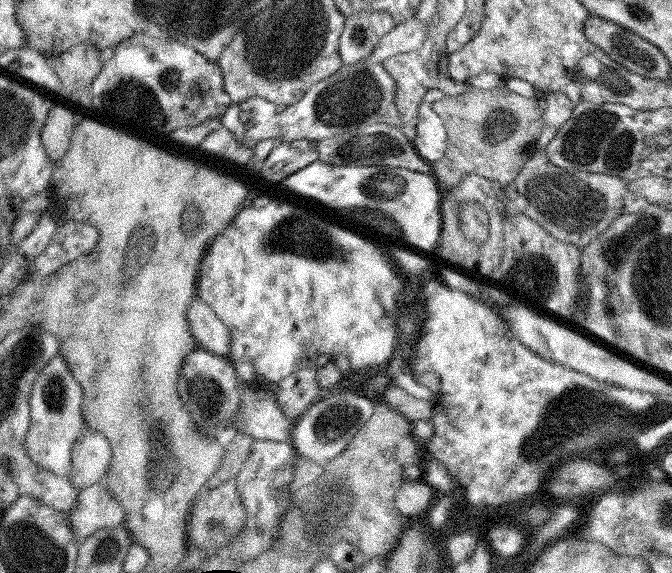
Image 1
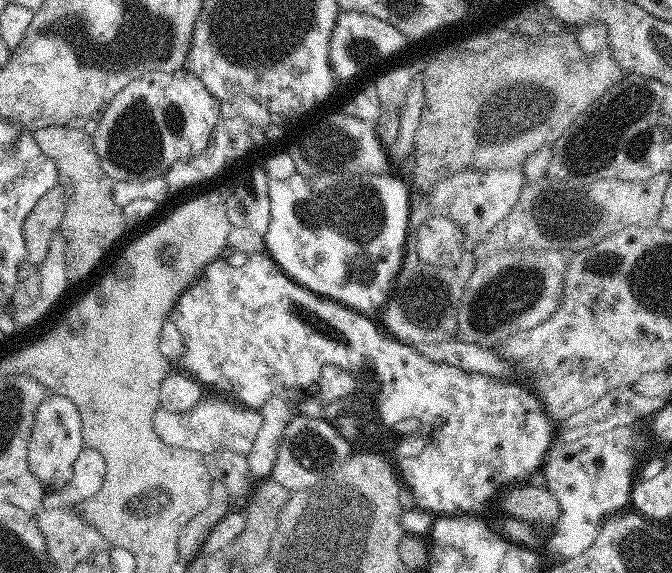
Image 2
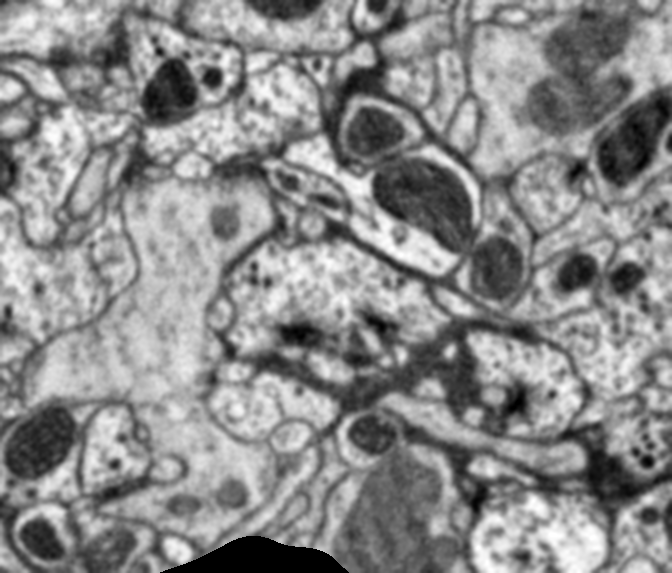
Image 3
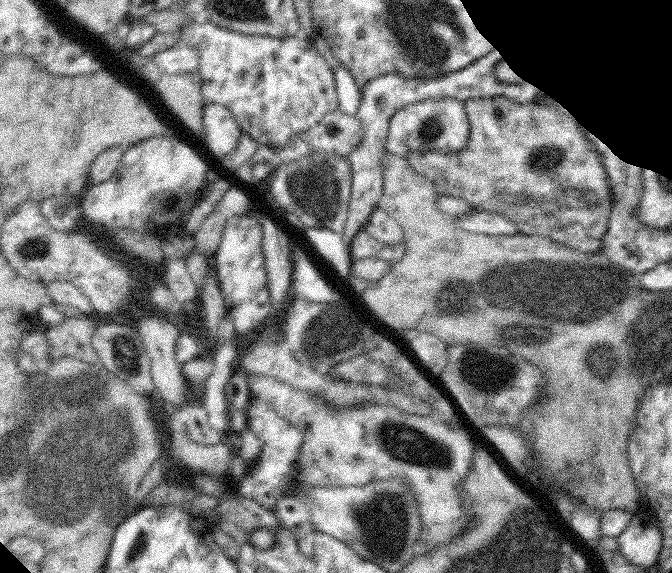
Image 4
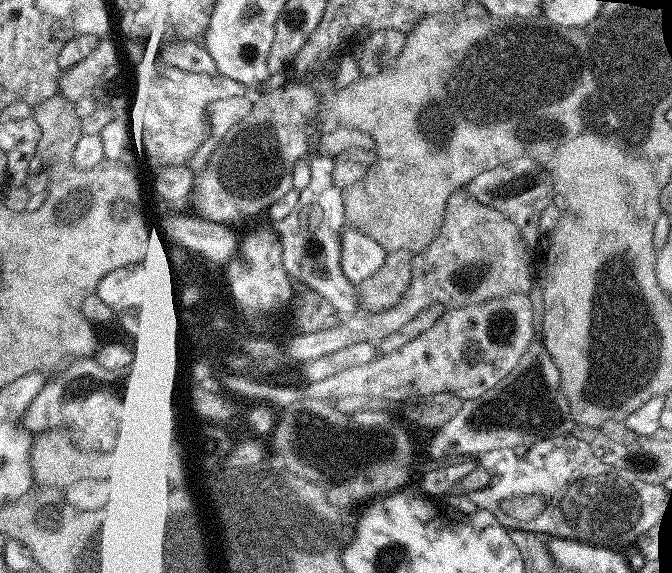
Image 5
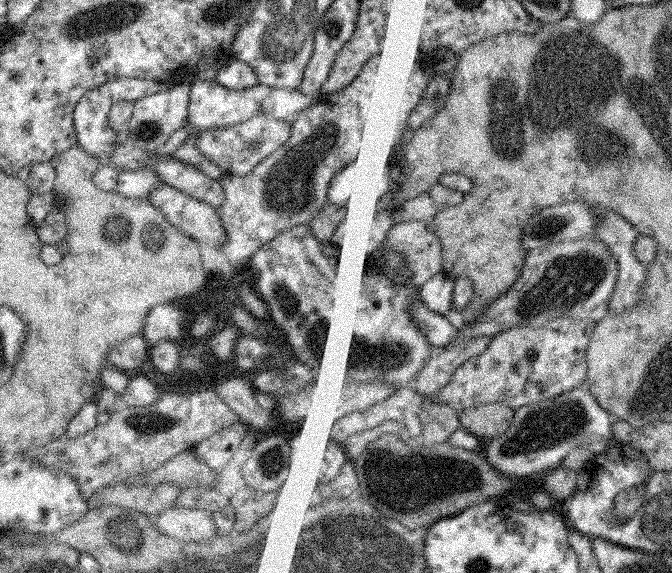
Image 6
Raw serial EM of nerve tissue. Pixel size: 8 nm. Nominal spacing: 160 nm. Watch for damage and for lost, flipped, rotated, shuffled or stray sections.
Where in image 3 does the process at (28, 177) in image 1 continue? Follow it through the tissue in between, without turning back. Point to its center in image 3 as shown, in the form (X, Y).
(39, 173)

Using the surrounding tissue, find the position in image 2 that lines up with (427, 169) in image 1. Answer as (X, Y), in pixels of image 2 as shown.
(406, 190)

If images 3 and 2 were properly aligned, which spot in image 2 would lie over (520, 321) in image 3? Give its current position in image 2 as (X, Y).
(441, 347)

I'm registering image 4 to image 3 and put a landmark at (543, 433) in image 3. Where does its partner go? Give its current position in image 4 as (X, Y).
(239, 494)

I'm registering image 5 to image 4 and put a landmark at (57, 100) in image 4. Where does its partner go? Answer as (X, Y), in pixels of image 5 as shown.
(13, 318)

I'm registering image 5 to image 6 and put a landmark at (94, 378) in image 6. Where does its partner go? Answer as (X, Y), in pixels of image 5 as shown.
(40, 330)

